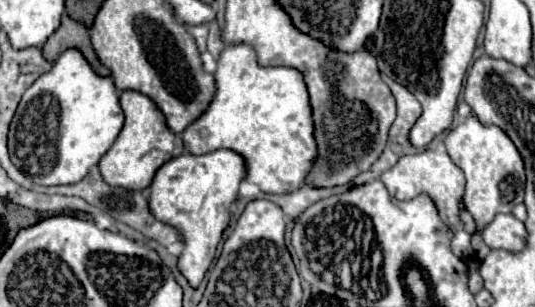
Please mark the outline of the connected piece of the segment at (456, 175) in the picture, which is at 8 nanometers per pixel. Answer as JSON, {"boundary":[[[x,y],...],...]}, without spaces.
{"boundary":[[[427,149],[427,151],[421,151],[417,155],[405,155],[397,161],[395,167],[387,169],[383,175],[381,175],[381,181],[383,185],[387,187],[389,195],[393,195],[395,199],[401,199],[401,201],[409,201],[421,193],[429,195],[443,219],[443,223],[451,229],[453,233],[453,239],[451,239],[451,247],[453,247],[453,253],[461,259],[467,259],[473,249],[471,249],[471,235],[465,231],[465,227],[461,227],[461,215],[459,215],[459,201],[465,193],[465,175],[463,171],[449,159],[449,155],[443,151],[443,149]]]}

